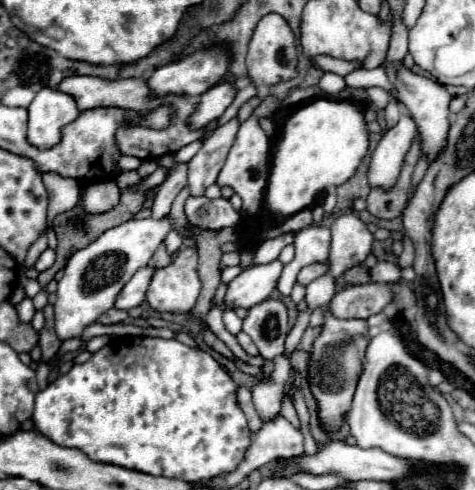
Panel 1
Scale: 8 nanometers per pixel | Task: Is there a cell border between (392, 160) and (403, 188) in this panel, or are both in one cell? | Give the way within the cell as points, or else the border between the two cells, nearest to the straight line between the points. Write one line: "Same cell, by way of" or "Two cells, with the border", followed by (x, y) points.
Two cells, with the border (372, 189), (380, 188), (384, 191), (391, 191), (395, 187), (404, 164), (404, 159), (406, 158), (406, 153), (410, 151), (411, 144), (417, 138)

